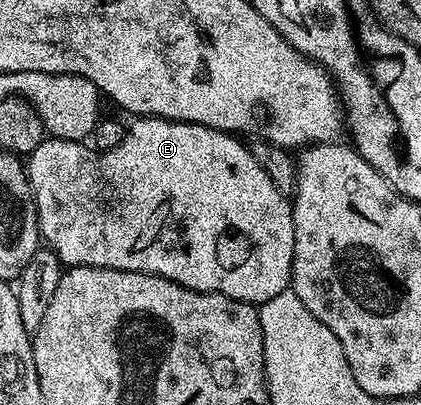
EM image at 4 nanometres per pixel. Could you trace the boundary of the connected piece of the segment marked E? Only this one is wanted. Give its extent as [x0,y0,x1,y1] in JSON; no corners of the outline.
[27,117,295,307]

